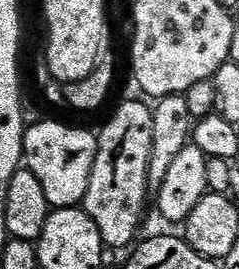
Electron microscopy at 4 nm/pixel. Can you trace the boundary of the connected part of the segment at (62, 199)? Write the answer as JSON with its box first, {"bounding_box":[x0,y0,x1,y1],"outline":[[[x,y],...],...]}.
{"bounding_box":[22,119,99,209],"outline":[[[39,119],[35,124],[28,124],[23,135],[23,160],[22,164],[37,180],[41,182],[41,188],[45,190],[45,199],[49,199],[52,209],[74,209],[82,206],[85,199],[85,191],[89,191],[89,175],[93,175],[93,163],[97,155],[99,138],[94,132],[87,129],[74,129],[63,121],[44,121]]]}

